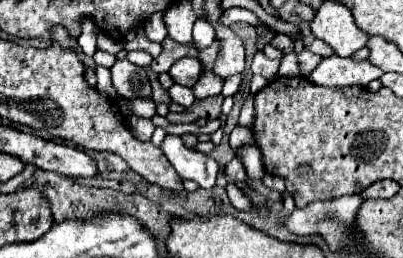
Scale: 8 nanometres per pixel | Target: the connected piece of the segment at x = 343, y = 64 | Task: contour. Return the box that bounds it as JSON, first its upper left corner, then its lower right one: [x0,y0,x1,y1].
[309,55,383,87]

